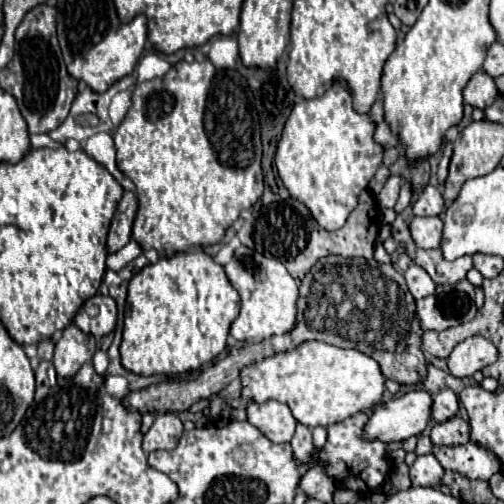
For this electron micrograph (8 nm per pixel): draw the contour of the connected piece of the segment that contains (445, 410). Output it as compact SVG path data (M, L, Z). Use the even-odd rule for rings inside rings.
M441 390L433 396L433 410L431 410L433 422L445 422L453 414L457 414L457 410L459 410L457 396L451 390Z

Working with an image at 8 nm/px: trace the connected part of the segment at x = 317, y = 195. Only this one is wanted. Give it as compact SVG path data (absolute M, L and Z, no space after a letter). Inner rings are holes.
M335 82L323 96L301 100L299 104L295 104L285 122L275 154L275 166L279 170L279 178L287 186L289 194L299 202L303 202L311 210L319 226L323 226L325 230L339 230L347 222L349 214L357 206L361 190L369 186L377 168L383 164L383 146L377 144L373 138L375 128L377 126L369 114L359 114L353 110L351 94L339 82Z

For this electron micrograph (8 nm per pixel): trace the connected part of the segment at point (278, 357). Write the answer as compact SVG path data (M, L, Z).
M303 342L301 346L273 354L241 370L241 396L249 402L285 402L297 422L315 428L341 422L357 412L371 410L381 402L385 376L379 364L359 350L343 350L325 342Z

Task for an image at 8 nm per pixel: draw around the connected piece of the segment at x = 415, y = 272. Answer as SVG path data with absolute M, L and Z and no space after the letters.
M411 264L405 272L405 280L407 280L407 286L409 286L409 292L413 294L415 300L421 300L429 294L433 294L435 290L435 282L429 278L429 274L417 266L417 264Z

